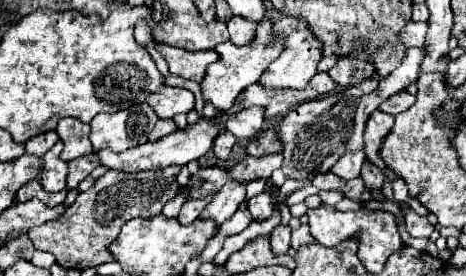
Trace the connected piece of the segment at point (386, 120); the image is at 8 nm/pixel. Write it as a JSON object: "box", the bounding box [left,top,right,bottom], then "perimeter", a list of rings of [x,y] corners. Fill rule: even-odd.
{"box":[365,111,393,176],"perimeter":[[[373,111],[369,121],[367,121],[367,127],[365,127],[365,155],[367,159],[377,165],[384,175],[387,176],[386,165],[381,158],[381,143],[383,139],[387,137],[387,133],[393,129],[393,115],[385,115],[383,111]]]}

